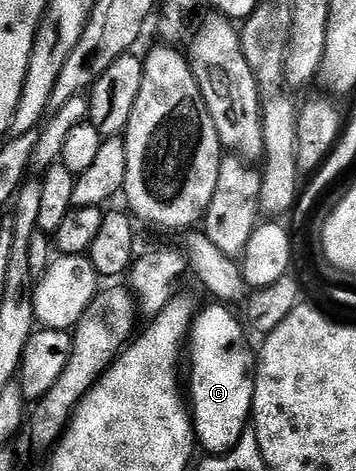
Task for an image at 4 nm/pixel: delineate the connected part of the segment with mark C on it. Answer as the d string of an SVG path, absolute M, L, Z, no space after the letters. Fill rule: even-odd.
M212 302L212 305L208 309L201 311L199 315L195 317L194 325L190 333L190 352L192 348L192 396L190 392L190 411L192 413L192 419L194 421L194 427L196 429L196 438L201 449L205 448L205 453L208 454L228 454L231 453L231 448L239 442L244 436L244 428L249 427L250 417L252 415L252 391L256 385L256 378L254 375L254 348L248 345L248 340L244 337L244 332L246 333L246 328L243 323L238 319L236 321L236 316L231 312L231 307L225 306L220 302Z

